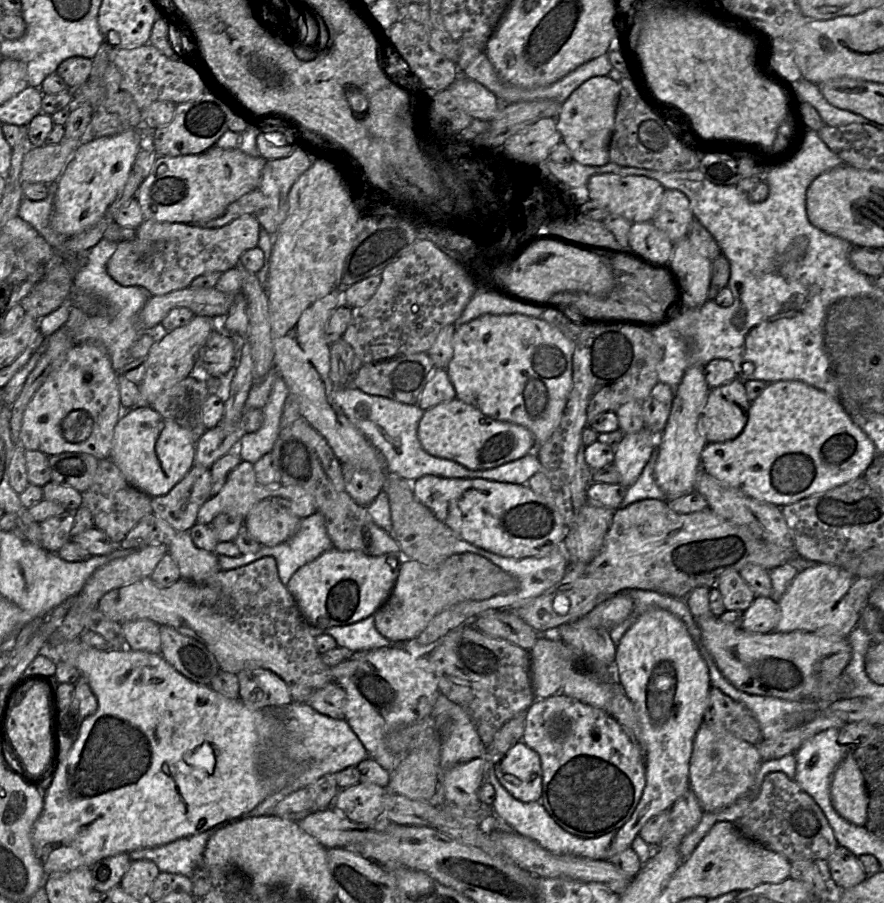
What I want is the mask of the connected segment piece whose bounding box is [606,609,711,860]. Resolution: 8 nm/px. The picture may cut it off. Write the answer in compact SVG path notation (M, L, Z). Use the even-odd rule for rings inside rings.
M651 609L637 616L617 646L616 670L626 695L638 715L644 740L646 785L631 818L617 831L608 849L609 860L631 847L642 827L651 818L670 808L690 788L690 759L696 734L703 723L711 687L708 666L685 624L665 609Z

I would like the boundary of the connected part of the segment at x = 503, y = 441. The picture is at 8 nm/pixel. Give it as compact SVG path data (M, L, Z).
M457 398L424 411L418 424L418 439L431 456L452 460L471 470L485 470L517 460L536 449L533 434L524 426L493 420L476 407Z

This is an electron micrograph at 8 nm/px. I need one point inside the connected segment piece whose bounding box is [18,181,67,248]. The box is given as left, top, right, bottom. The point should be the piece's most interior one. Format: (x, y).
(37, 213)

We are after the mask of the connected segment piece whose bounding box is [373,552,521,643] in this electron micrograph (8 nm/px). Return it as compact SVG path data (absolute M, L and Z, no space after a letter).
M474 553L454 554L435 566L405 559L390 595L373 614L374 624L378 632L391 642L404 643L415 639L435 615L449 606L517 592L520 583L518 577L506 575L491 561Z

